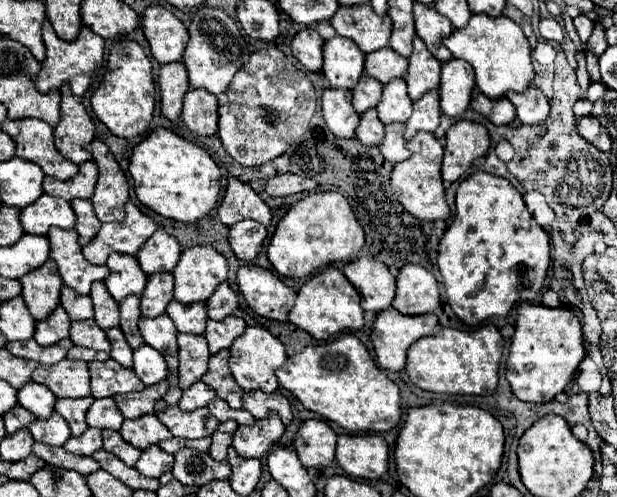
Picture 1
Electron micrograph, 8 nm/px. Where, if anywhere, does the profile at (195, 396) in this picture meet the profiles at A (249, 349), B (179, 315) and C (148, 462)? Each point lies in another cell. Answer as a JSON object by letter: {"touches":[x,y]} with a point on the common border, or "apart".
{"A":"apart","B":"apart","C":"apart"}

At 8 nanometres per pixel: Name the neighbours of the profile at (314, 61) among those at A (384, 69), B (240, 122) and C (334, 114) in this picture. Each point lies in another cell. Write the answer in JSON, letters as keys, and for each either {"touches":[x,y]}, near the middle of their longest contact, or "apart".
{"A":"apart","B":{"touches":[304,69]},"C":"apart"}

